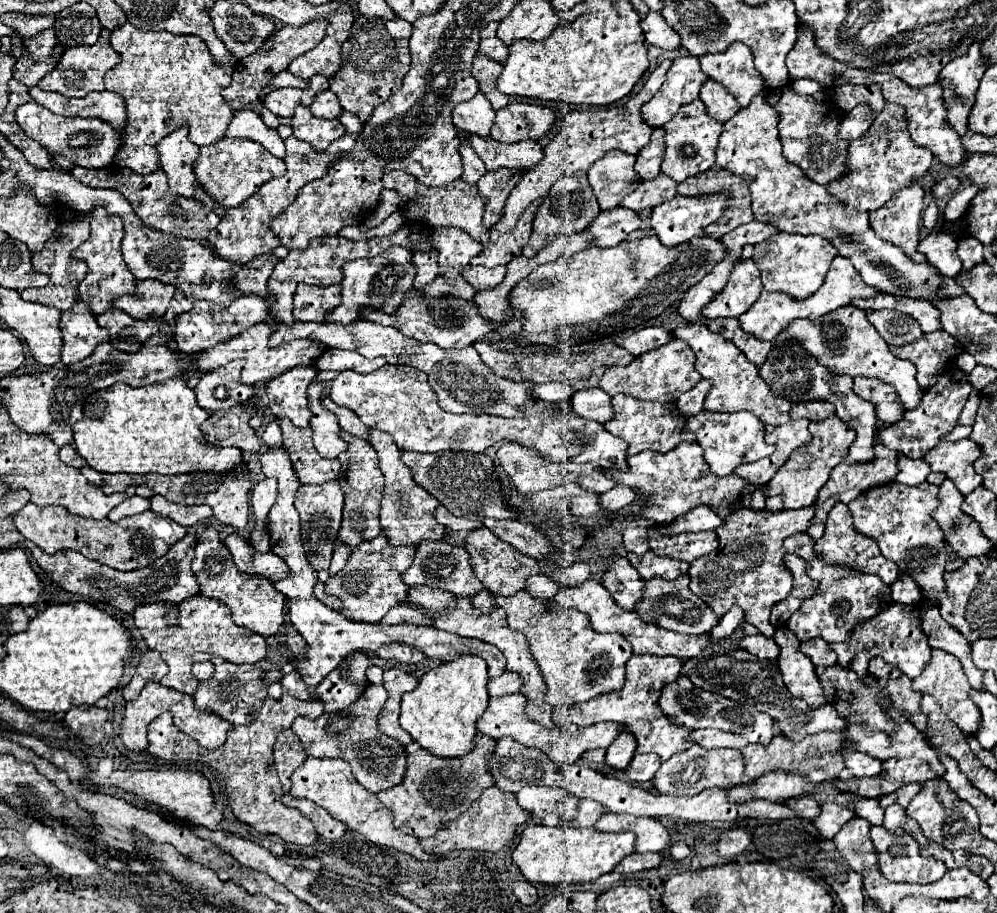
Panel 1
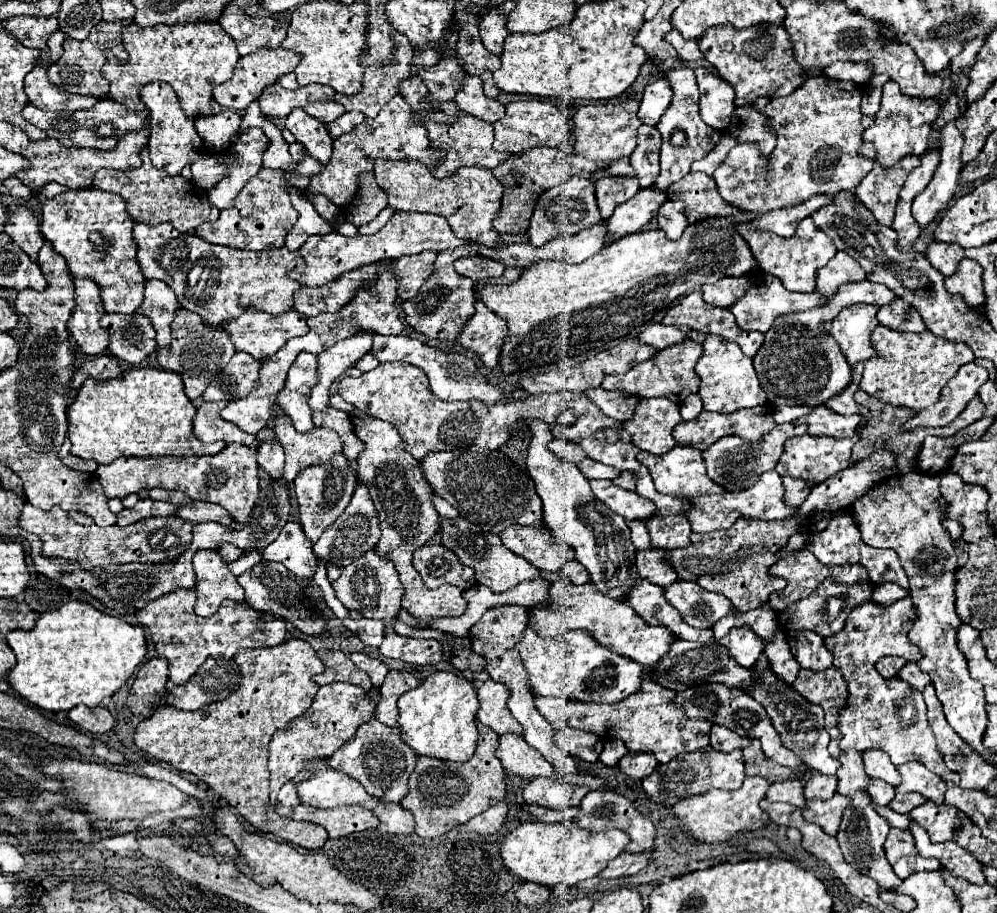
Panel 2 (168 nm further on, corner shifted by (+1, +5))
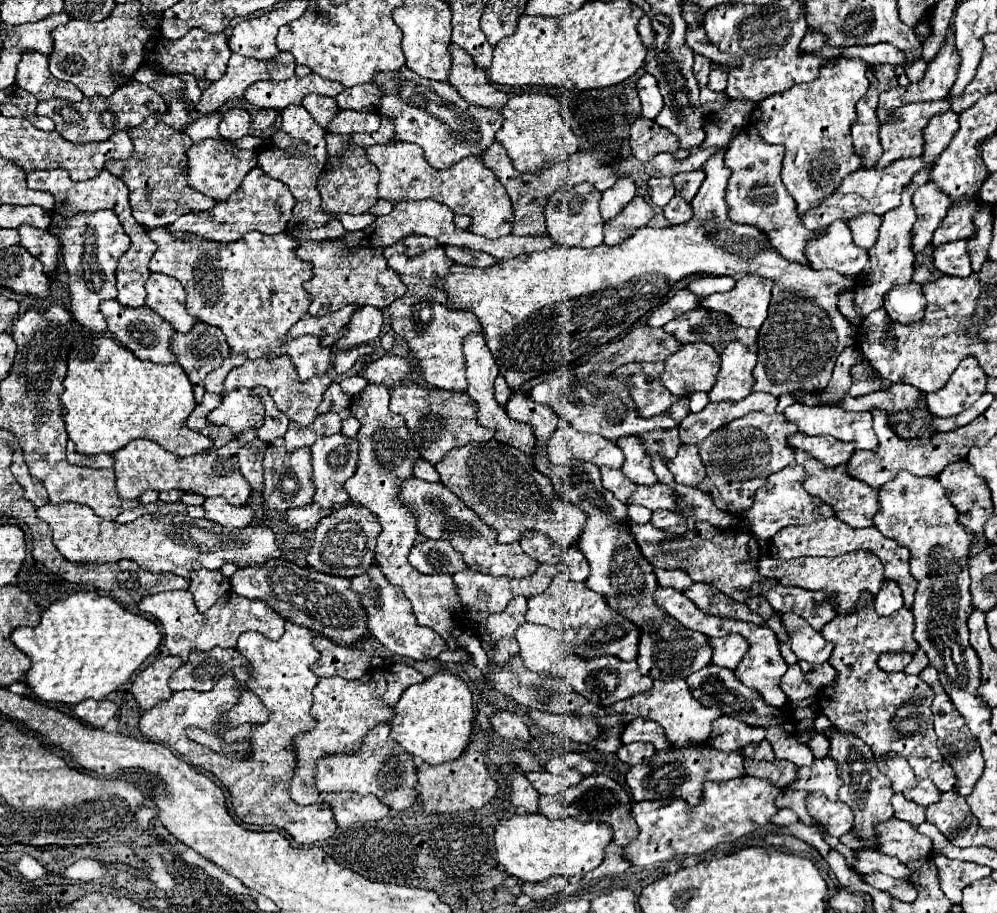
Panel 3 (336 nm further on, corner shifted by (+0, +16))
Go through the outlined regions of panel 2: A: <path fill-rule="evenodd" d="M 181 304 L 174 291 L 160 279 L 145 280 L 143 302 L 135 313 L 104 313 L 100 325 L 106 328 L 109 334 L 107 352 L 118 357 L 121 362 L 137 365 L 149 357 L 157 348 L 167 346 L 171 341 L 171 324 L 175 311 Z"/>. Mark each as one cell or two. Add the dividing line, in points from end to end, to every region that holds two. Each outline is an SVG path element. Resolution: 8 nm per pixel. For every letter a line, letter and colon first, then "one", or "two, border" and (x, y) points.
A: two, border (135, 312), (143, 314), (151, 323), (156, 334), (155, 341), (157, 347)

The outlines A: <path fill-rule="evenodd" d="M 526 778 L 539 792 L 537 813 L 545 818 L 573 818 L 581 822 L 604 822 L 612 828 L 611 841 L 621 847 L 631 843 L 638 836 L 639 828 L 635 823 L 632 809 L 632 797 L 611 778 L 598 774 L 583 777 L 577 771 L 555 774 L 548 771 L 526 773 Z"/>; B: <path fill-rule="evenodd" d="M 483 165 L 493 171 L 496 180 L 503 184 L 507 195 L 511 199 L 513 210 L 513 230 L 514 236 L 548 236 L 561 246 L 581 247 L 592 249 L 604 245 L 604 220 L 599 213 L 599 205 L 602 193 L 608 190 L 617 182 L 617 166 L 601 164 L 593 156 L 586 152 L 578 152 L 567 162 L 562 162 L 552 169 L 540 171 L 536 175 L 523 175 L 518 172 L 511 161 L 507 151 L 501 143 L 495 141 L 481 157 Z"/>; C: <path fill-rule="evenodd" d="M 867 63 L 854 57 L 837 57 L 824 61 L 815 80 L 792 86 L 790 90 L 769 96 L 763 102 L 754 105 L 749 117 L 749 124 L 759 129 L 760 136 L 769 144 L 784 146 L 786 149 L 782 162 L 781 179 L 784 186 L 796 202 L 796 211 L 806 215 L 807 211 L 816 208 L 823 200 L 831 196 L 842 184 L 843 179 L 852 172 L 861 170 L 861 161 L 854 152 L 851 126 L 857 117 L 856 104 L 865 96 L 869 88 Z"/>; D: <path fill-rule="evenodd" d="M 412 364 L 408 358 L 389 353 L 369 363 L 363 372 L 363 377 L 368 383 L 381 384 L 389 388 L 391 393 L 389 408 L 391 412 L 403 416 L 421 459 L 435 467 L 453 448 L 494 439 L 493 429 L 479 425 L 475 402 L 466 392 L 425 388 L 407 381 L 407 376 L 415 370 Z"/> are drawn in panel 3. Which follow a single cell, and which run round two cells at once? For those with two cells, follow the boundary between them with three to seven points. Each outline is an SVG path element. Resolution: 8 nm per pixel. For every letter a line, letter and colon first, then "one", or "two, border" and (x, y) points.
A: two, border (583, 778), (561, 793), (539, 795)
B: two, border (601, 193), (590, 182), (557, 189), (548, 198), (543, 212), (548, 234)
C: one
D: one

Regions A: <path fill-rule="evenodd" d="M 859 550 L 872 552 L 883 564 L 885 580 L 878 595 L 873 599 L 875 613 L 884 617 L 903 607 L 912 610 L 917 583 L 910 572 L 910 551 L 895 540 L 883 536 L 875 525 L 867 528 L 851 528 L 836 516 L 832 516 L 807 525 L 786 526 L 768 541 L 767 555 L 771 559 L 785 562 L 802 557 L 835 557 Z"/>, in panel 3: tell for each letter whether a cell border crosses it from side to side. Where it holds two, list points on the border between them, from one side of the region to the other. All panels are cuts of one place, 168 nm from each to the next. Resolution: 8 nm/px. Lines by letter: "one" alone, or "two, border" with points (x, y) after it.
A: two, border (885, 580), (891, 579), (897, 584), (904, 606)

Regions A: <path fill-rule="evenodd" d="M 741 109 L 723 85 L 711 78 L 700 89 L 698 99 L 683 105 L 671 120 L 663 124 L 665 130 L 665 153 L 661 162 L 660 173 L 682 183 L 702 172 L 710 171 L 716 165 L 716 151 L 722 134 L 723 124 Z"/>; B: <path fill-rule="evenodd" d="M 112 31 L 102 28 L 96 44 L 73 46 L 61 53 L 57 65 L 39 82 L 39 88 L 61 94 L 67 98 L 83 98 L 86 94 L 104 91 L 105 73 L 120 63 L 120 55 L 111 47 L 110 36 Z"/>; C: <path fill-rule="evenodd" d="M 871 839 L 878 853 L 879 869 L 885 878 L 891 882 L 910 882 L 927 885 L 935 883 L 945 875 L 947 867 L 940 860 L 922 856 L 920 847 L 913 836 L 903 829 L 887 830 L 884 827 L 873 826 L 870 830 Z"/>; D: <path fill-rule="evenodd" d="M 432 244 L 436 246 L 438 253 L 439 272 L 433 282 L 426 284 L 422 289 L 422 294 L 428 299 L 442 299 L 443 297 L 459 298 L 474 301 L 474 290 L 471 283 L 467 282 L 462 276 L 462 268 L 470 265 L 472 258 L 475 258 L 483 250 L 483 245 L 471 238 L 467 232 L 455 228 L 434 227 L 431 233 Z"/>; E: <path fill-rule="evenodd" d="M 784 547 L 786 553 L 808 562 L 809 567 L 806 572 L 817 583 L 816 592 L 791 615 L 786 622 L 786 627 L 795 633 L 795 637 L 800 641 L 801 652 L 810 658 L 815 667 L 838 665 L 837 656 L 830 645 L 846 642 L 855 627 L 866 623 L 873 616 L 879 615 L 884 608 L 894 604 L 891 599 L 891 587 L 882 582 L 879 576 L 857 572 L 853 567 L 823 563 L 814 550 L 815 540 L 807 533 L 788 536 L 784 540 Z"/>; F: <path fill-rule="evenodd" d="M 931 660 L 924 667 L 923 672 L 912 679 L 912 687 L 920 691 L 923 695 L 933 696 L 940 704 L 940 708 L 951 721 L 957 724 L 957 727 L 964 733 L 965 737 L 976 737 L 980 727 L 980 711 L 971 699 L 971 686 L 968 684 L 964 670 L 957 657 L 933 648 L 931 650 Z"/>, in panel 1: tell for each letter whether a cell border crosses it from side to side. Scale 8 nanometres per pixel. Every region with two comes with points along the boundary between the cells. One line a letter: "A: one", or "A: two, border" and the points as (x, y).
A: two, border (698, 99), (702, 102), (709, 116), (717, 122), (723, 123)
B: one
C: one
D: one
E: two, border (800, 641), (819, 636), (830, 644)
F: one

